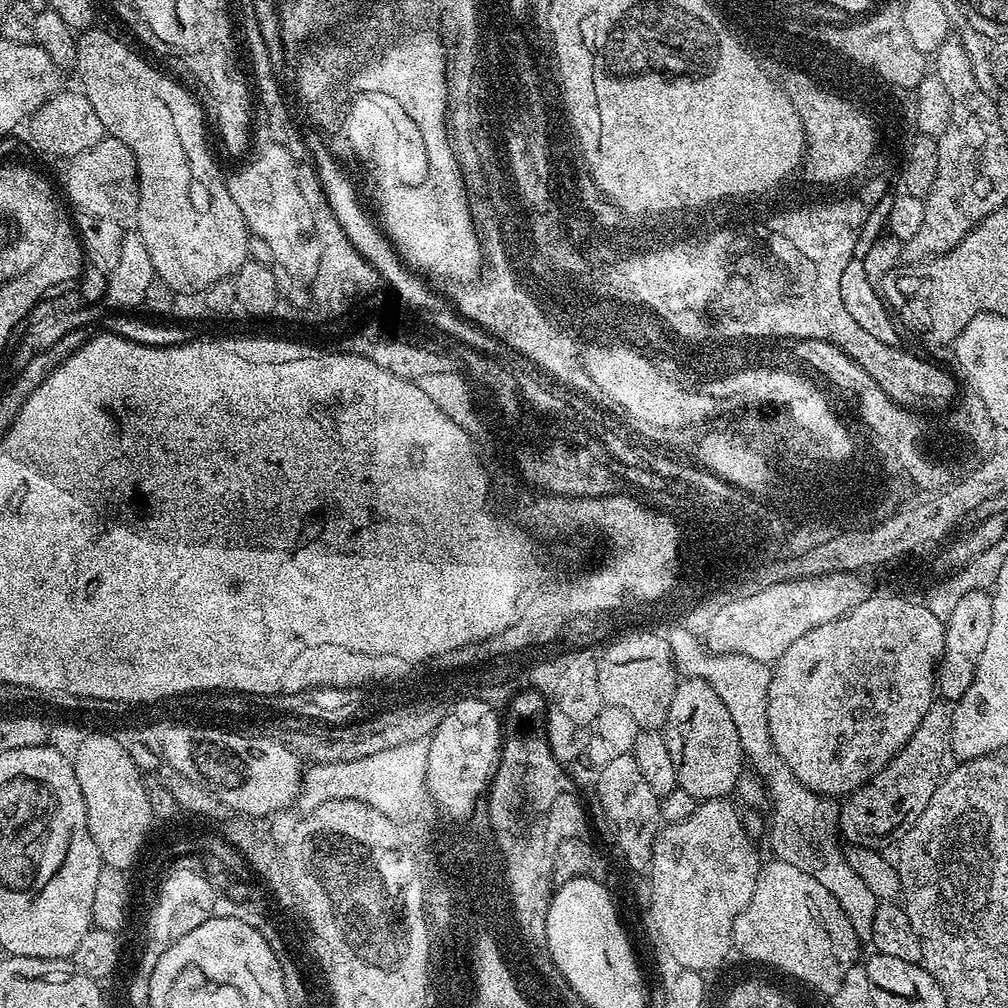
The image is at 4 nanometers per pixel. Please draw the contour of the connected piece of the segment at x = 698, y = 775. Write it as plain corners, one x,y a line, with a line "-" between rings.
694,675
684,679
676,685
674,702
670,702
668,721
662,729
666,746
670,746
670,758
676,767
676,783
682,790
692,794
697,802
723,800
736,792
739,774
746,768
746,757
742,750
742,742
738,738
738,729
734,727
734,722
730,719
730,710
726,710
714,686

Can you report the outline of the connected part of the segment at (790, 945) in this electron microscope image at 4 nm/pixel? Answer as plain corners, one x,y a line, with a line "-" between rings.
772,858
765,863
758,874
758,882
754,886
754,895
750,898
750,906
738,914
732,931
732,943
738,950
748,952
760,960
773,961
790,972
816,984
817,988
839,989
842,982
857,963
856,955
860,952
861,937
857,936
850,918
838,906
834,894
822,886
810,874
798,870
798,866
790,866
790,862

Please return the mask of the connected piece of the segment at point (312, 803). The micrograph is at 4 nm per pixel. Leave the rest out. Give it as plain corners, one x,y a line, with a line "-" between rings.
430,736
392,746
387,750
348,761
311,763
301,777
300,800
312,808
336,800
365,801
387,810
390,817
401,818
426,802
425,774
429,758

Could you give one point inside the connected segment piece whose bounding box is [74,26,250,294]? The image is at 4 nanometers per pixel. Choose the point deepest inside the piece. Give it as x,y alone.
195,235

